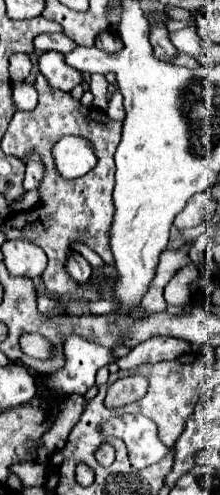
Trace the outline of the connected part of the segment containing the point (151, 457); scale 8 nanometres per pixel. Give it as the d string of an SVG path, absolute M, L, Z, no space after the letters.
M125 414L111 418L103 424L103 432L125 440L135 470L141 470L141 466L147 466L151 462L159 462L170 451L159 442L153 420L141 414Z

